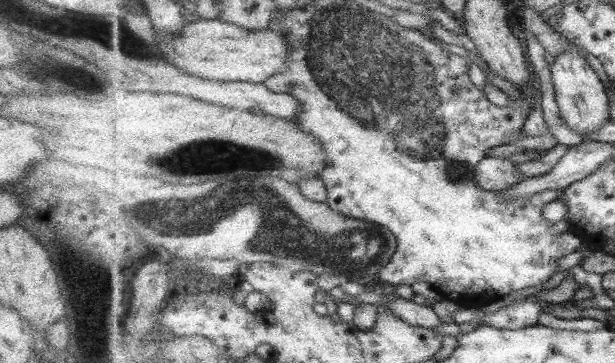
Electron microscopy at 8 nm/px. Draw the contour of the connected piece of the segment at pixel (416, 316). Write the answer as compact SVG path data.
M393 296L394 300L389 301L381 306L391 308L399 318L412 326L419 326L427 329L437 329L444 324L443 319L439 318L439 314L432 307L417 305L411 300L405 300L399 296Z

